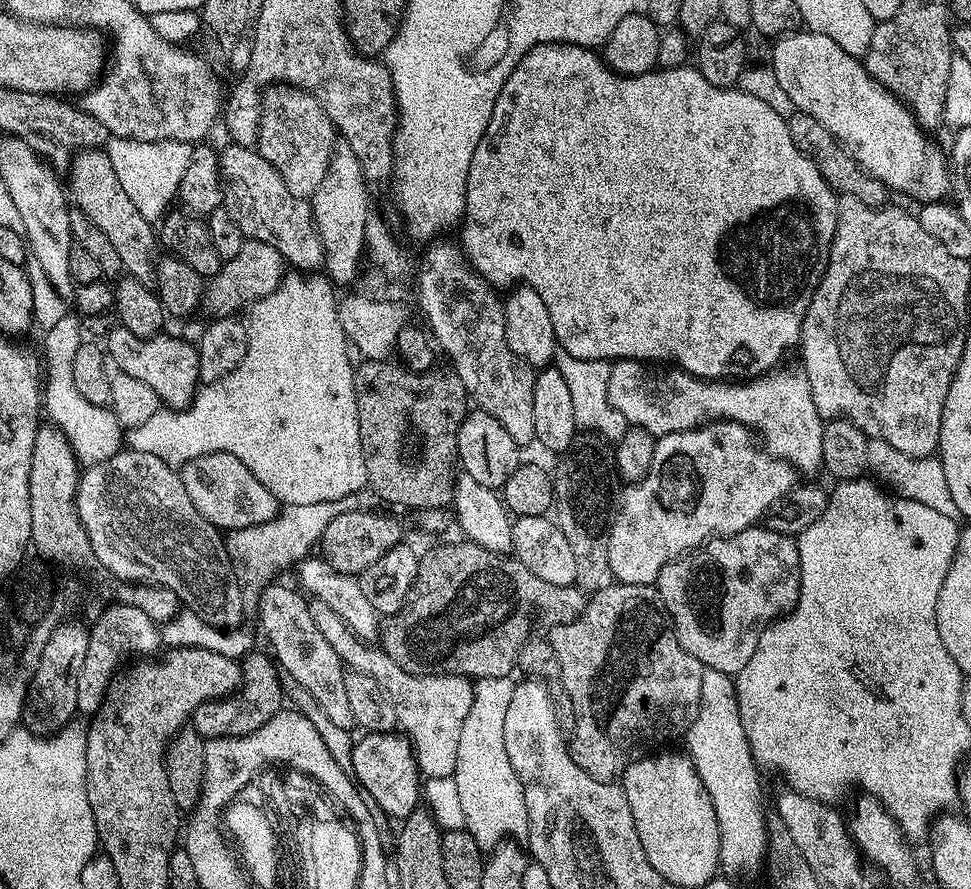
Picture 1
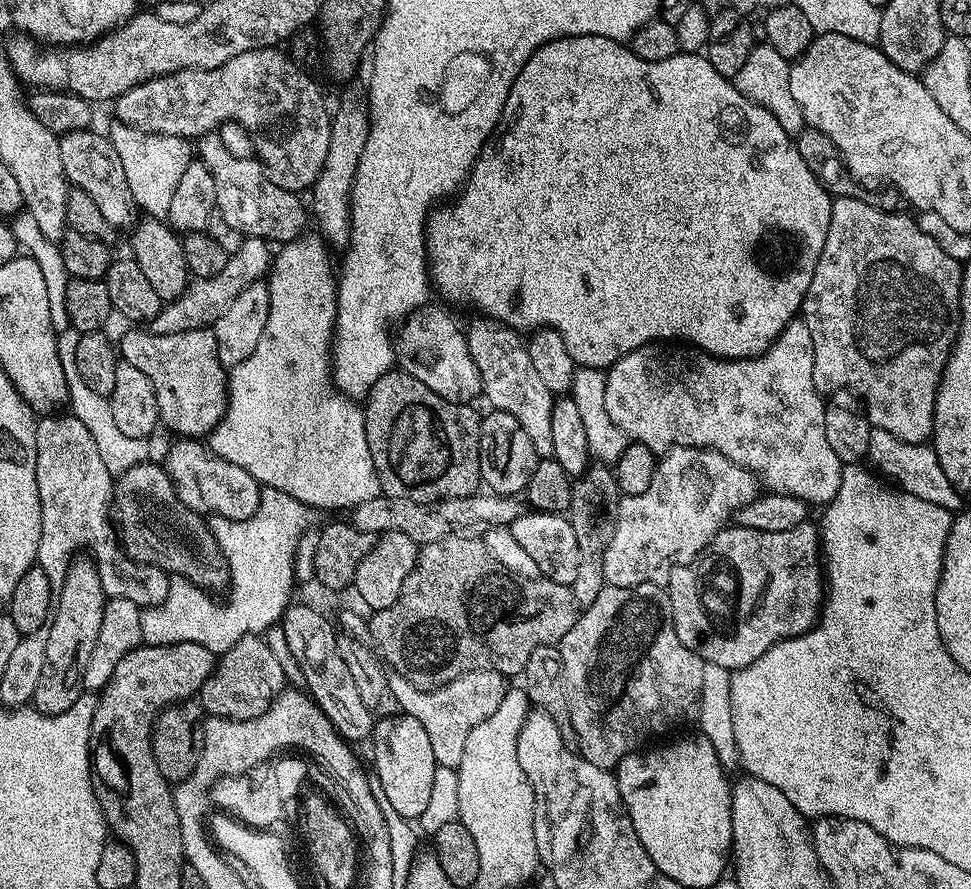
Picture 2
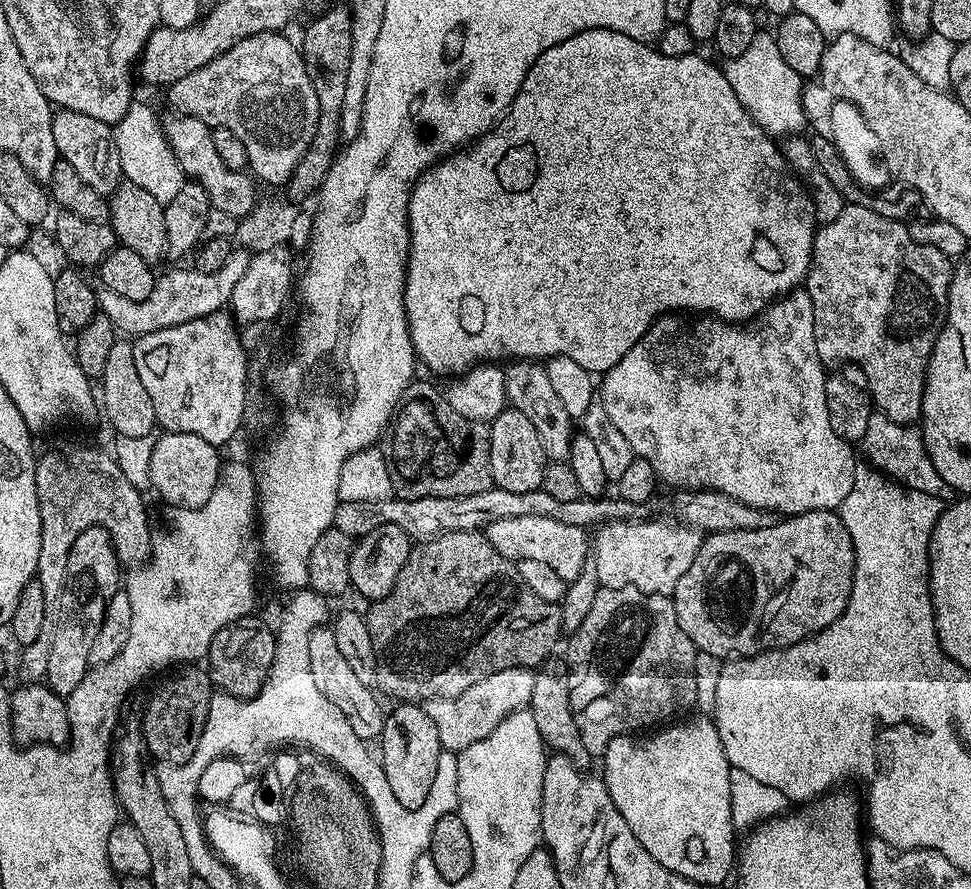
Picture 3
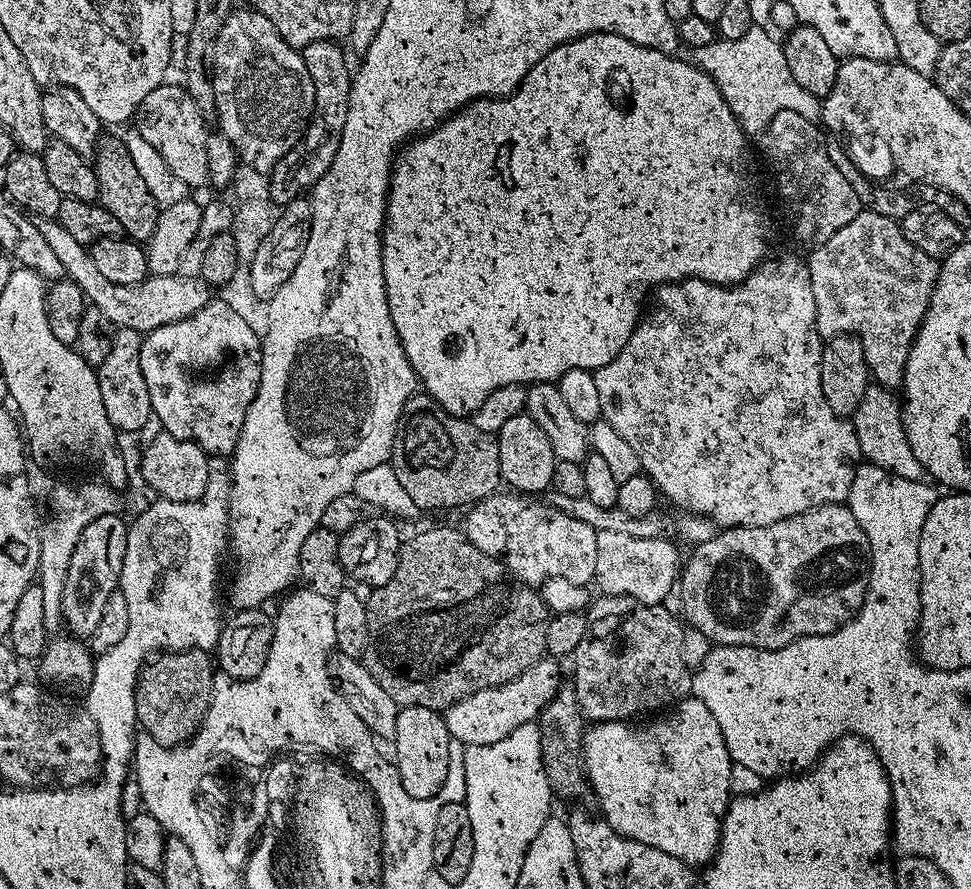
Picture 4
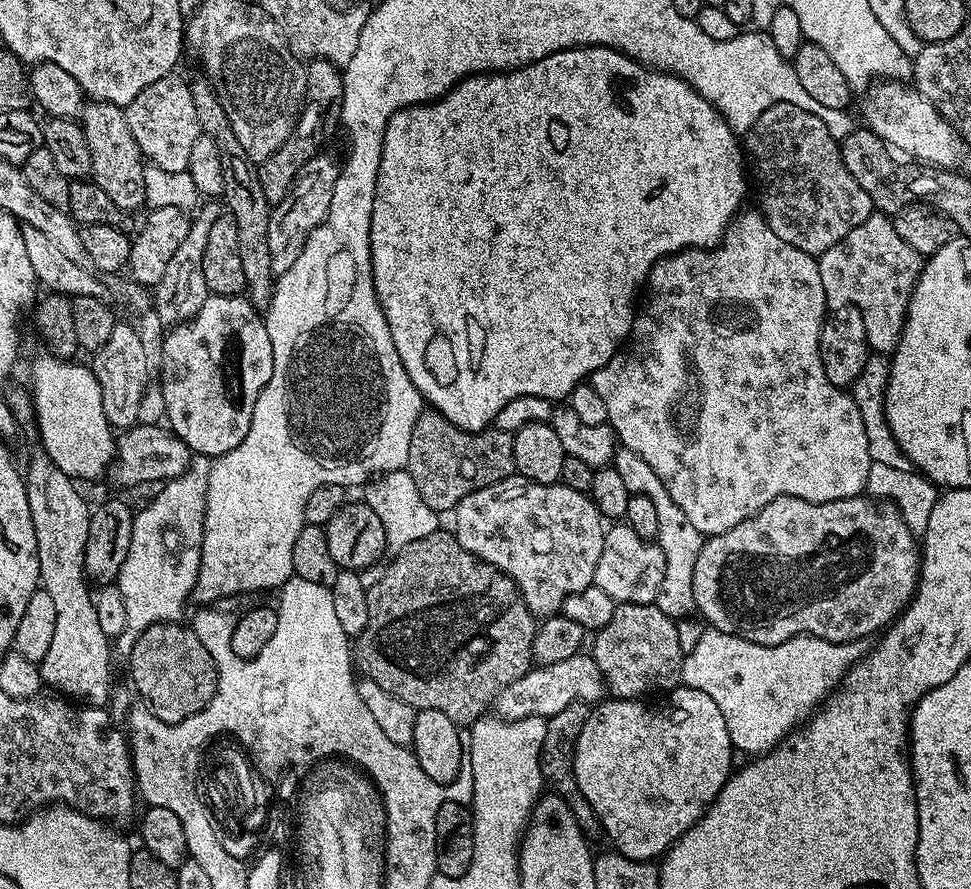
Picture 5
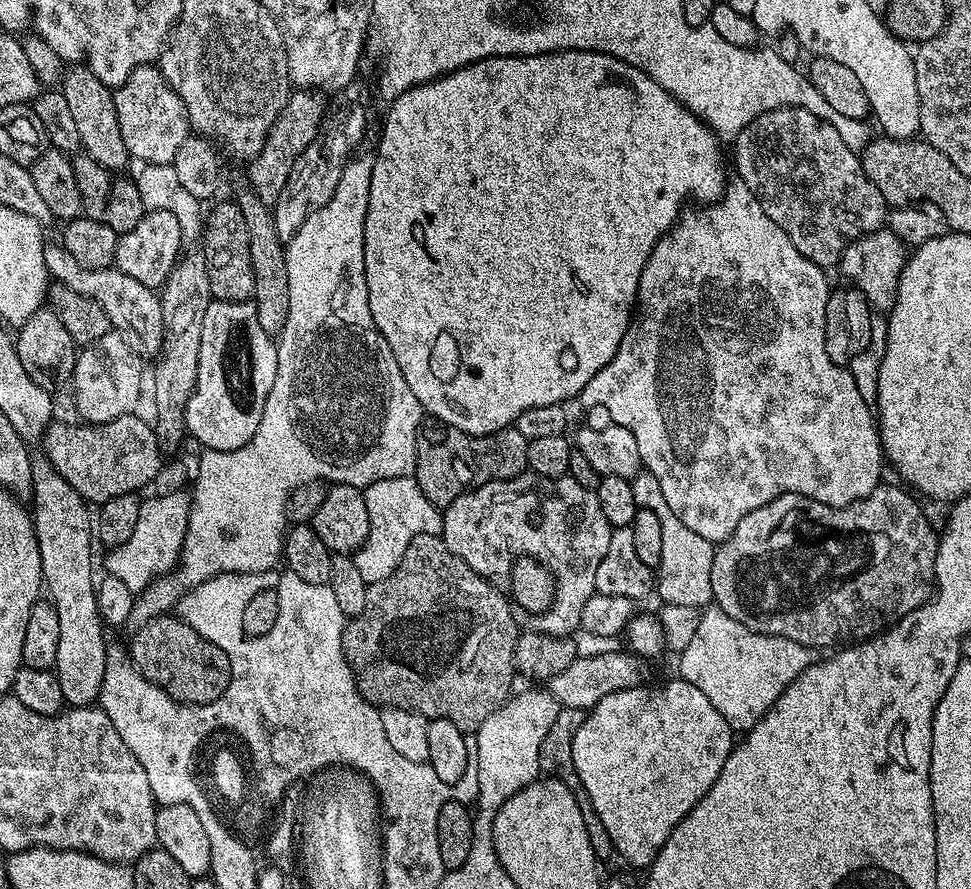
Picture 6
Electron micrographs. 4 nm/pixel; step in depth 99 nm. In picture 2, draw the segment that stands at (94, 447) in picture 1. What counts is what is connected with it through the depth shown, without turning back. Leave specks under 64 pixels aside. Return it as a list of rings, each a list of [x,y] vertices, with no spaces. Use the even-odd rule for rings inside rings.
[[[68,327],[65,332],[59,333],[56,345],[60,361],[64,367],[64,373],[68,375],[68,398],[67,403],[72,404],[71,415],[77,416],[82,423],[87,424],[92,431],[94,446],[98,446],[98,454],[102,454],[102,462],[106,462],[108,469],[119,474],[130,470],[136,464],[143,464],[149,459],[148,440],[130,438],[127,434],[122,434],[122,430],[114,423],[114,410],[109,397],[97,394],[95,390],[90,390],[86,382],[82,382],[82,374],[78,374],[78,366],[74,362],[74,350],[78,350],[78,338],[81,333],[75,328]]]

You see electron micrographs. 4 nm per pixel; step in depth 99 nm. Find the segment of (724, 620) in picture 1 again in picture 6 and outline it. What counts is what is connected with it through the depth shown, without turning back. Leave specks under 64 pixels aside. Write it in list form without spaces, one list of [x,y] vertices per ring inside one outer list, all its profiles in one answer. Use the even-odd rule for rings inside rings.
[[[881,483],[880,487],[874,489],[866,498],[855,500],[841,508],[811,500],[802,494],[787,492],[774,498],[774,502],[766,502],[766,506],[758,506],[758,510],[750,510],[750,514],[746,514],[746,518],[742,518],[742,522],[734,526],[734,534],[730,534],[715,545],[714,562],[710,566],[710,586],[715,607],[755,632],[767,636],[781,636],[798,642],[810,650],[817,650],[816,648],[836,650],[841,646],[855,644],[883,632],[886,626],[895,624],[918,606],[927,604],[934,595],[934,585],[938,580],[936,571],[938,532],[937,529],[932,529],[927,514],[920,509],[921,501],[907,487],[896,484]]]

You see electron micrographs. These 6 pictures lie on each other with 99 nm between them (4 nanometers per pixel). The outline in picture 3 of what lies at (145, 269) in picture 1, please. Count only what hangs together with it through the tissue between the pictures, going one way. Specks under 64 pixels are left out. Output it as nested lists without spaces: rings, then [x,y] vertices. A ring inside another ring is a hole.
[[[60,110],[53,115],[52,129],[56,155],[72,167],[71,175],[86,182],[86,186],[90,186],[90,190],[94,190],[99,196],[111,197],[122,183],[118,150],[116,143],[112,141],[112,128],[98,122],[98,118],[90,118],[90,114]]]

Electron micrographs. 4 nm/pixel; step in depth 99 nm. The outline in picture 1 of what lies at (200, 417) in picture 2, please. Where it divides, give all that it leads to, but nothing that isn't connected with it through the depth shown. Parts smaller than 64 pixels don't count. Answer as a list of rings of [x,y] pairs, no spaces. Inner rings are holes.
[[[116,326],[106,337],[106,352],[119,371],[130,374],[130,378],[146,382],[146,386],[158,394],[161,405],[179,410],[192,403],[196,389],[201,387],[200,367],[196,344],[187,344],[176,336],[168,335],[161,334],[143,340],[138,338],[138,334],[130,334],[130,330]]]

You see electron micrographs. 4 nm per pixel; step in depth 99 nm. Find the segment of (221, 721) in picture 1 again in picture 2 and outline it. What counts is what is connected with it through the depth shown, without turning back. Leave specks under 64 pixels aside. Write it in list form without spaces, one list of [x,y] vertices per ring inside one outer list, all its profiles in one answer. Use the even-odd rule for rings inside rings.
[[[263,635],[244,636],[230,650],[219,653],[214,674],[200,687],[198,703],[208,716],[223,720],[253,720],[285,691],[284,668]]]

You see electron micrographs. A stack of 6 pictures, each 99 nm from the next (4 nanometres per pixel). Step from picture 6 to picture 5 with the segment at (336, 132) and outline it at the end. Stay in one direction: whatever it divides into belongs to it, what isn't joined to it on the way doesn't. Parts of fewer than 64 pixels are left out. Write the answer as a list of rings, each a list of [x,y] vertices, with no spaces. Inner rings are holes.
[[[317,154],[302,166],[296,175],[292,189],[270,211],[270,230],[266,234],[266,242],[270,246],[270,270],[273,277],[278,278],[294,266],[298,254],[306,246],[308,236],[312,231],[324,223],[326,214],[330,210],[330,198],[334,198],[334,182],[338,182],[341,161],[332,156]]]

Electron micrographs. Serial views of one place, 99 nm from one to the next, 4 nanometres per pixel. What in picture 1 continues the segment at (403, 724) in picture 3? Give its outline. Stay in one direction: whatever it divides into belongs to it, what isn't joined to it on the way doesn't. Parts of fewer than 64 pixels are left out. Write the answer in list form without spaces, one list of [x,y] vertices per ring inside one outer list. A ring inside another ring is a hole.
[[[395,731],[364,732],[361,737],[352,748],[351,775],[356,784],[370,797],[371,803],[385,817],[403,822],[422,804],[422,777],[412,744],[407,736],[397,734]]]

